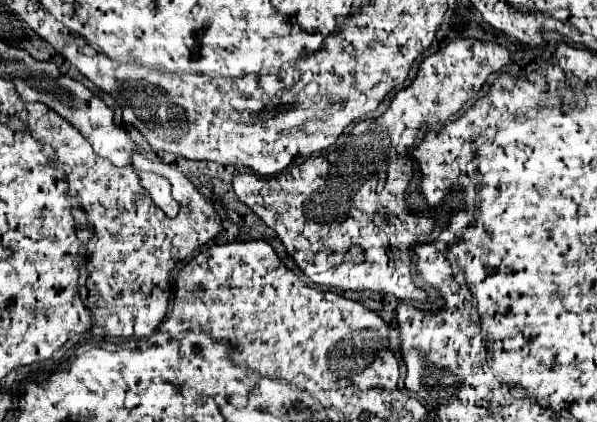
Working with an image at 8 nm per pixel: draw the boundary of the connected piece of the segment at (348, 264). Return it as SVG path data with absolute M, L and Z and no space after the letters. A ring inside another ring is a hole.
M454 39L450 41L446 47L442 47L440 51L428 55L422 63L420 63L420 69L412 81L412 85L408 85L408 89L402 89L398 93L394 93L392 101L390 101L390 107L378 117L378 119L366 119L366 121L358 121L352 131L348 135L342 135L336 145L332 147L330 153L326 155L318 155L318 157L310 157L306 159L304 163L300 165L294 165L290 171L284 171L280 175L274 175L274 177L260 177L260 175L250 175L250 173L242 173L242 175L236 175L234 177L234 191L238 195L238 199L242 203L246 203L270 229L276 231L276 235L280 237L280 241L284 243L288 255L296 261L296 265L304 271L304 275L316 283L316 285L322 285L322 287L336 287L336 289L342 289L342 291L374 291L374 293L388 293L388 295L396 295L400 301L422 301L422 303L428 303L428 295L424 289L416 287L414 281L412 281L412 275L410 275L410 261L412 261L412 255L410 255L410 249L414 249L416 245L424 243L434 227L436 227L436 219L434 217L424 217L424 215L418 215L414 213L408 203L406 203L406 193L408 193L408 185L412 181L412 175L414 175L414 167L412 167L412 159L408 155L408 147L414 147L416 143L416 135L420 131L420 125L438 125L438 123L444 123L448 121L452 115L456 115L468 99L472 99L480 89L482 85L486 83L486 79L492 75L492 73L498 73L502 71L502 67L514 63L512 59L512 53L498 45L498 43L486 43L486 41L478 41L478 39ZM326 245L334 245L334 273L326 273Z

